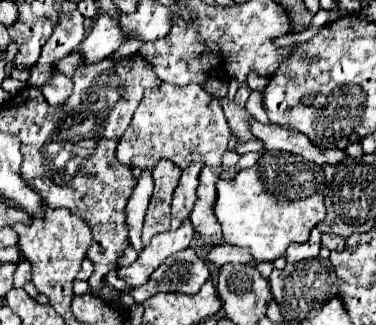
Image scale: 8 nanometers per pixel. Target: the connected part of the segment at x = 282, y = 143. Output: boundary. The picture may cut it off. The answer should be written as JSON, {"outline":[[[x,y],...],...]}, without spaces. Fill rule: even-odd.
{"outline":[[[254,117],[250,119],[250,133],[262,141],[264,149],[278,149],[278,151],[288,151],[294,155],[302,155],[306,161],[312,161],[316,165],[334,165],[340,163],[346,153],[342,149],[320,149],[310,143],[310,139],[298,131],[292,131],[288,127],[278,127],[278,125],[264,125],[256,121]]]}

